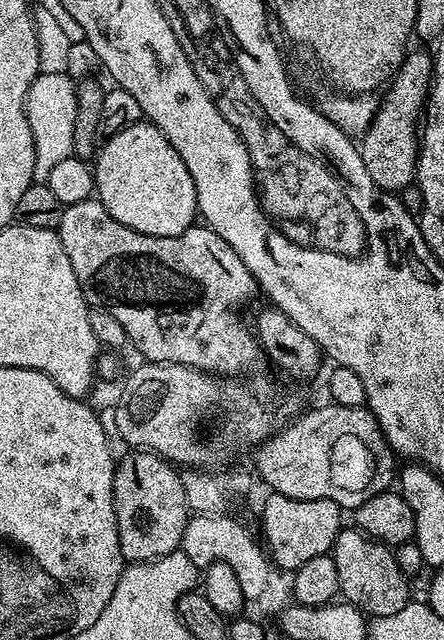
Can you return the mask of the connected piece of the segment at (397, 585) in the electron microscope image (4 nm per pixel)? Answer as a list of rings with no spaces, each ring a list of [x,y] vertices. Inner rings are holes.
[[[345,527],[335,539],[331,556],[335,571],[339,571],[340,596],[363,614],[373,619],[386,617],[395,615],[395,611],[403,611],[403,607],[410,604],[410,578],[399,571],[399,563],[395,563],[395,555],[390,546],[373,540],[356,527]]]

